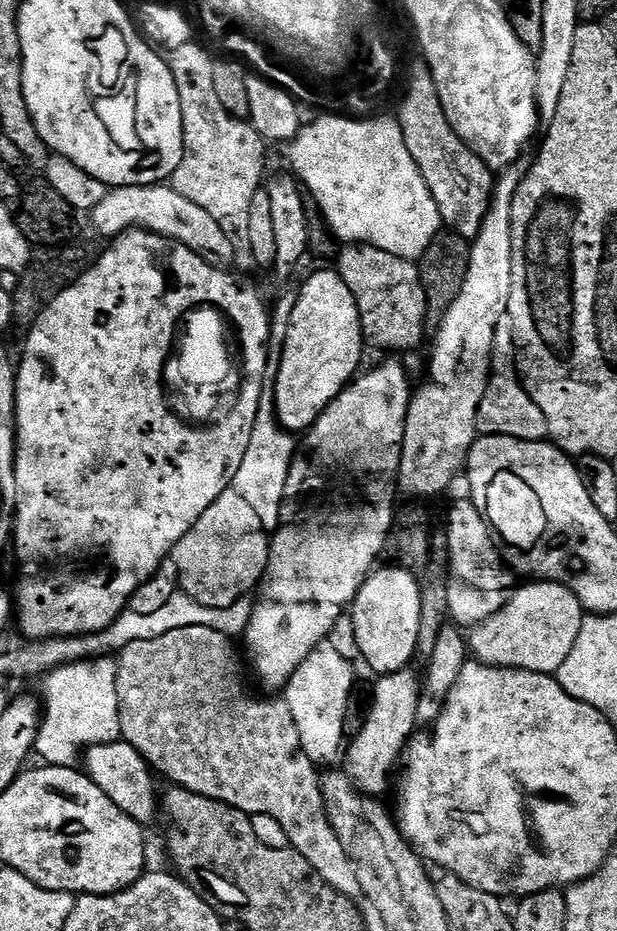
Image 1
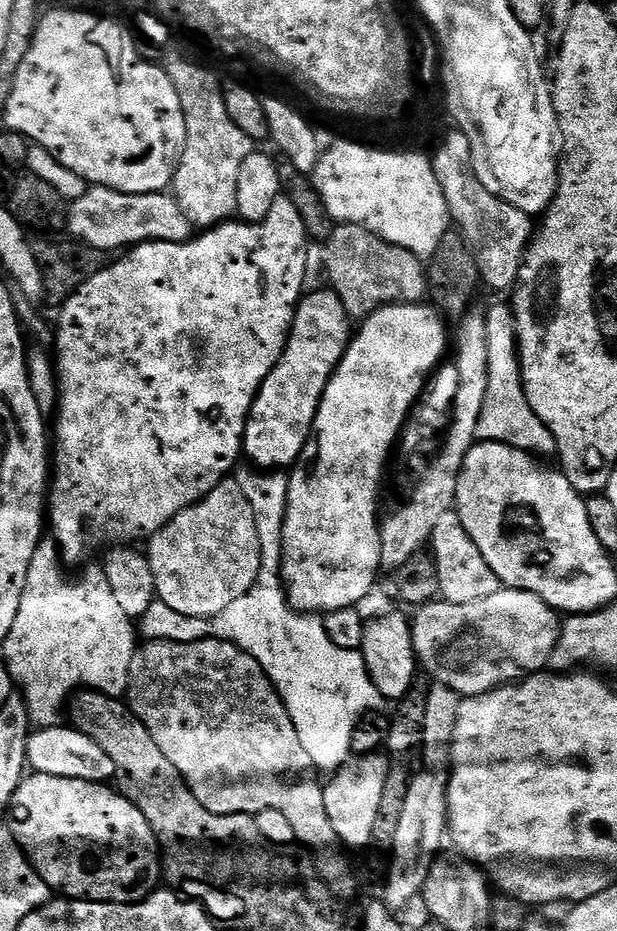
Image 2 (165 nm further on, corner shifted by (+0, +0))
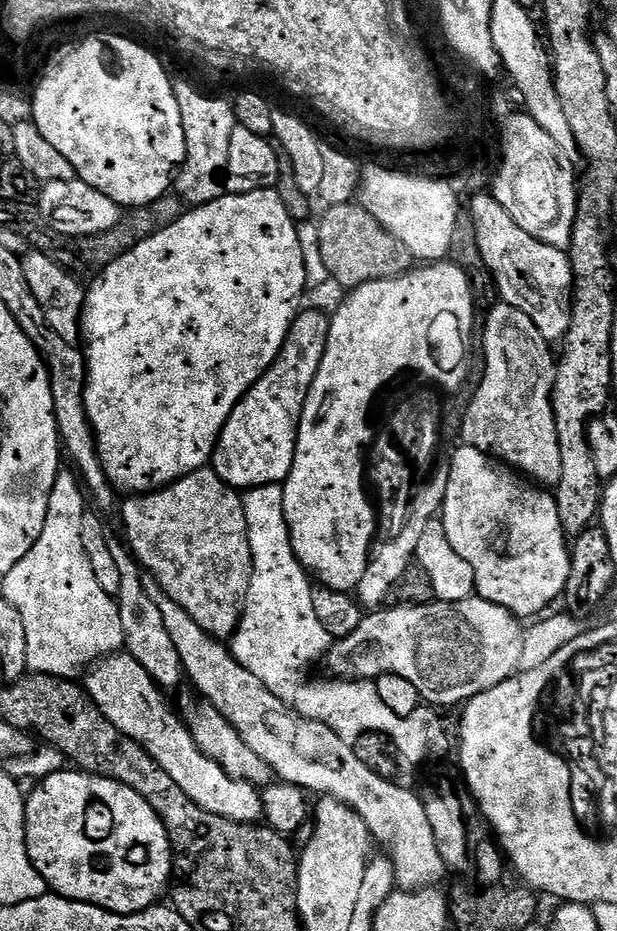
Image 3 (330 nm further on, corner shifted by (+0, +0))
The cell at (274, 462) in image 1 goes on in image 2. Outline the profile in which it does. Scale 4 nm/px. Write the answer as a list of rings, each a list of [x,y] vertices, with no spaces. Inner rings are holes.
[[[249,468],[239,469],[234,476],[238,486],[250,502],[253,511],[254,526],[257,527],[261,565],[254,586],[242,598],[237,598],[216,616],[208,619],[190,618],[186,614],[178,614],[178,610],[170,610],[157,598],[150,610],[142,614],[138,621],[138,632],[145,641],[169,640],[170,642],[198,642],[199,640],[225,640],[249,652],[258,662],[258,666],[270,678],[276,687],[276,693],[282,698],[290,718],[294,722],[294,730],[298,730],[298,738],[306,754],[310,754],[310,762],[317,773],[335,774],[348,763],[353,755],[350,738],[354,734],[354,726],[358,718],[365,712],[375,712],[385,707],[386,701],[381,692],[374,686],[370,674],[366,670],[364,655],[358,650],[342,650],[342,646],[334,646],[330,642],[330,634],[326,634],[323,619],[316,614],[305,614],[296,611],[288,603],[285,589],[282,587],[280,559],[282,558],[282,526],[285,522],[286,502],[288,501],[288,476],[272,470],[263,472]]]

